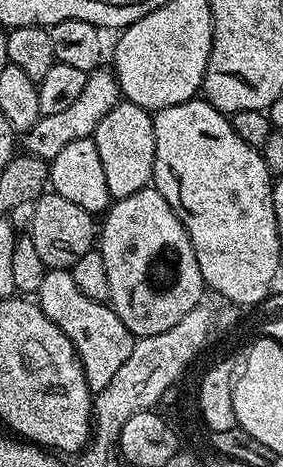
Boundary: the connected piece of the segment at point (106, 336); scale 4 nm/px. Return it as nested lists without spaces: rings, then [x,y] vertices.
[[[48,269],[45,279],[41,279],[37,303],[41,311],[45,311],[45,315],[53,319],[53,323],[57,323],[57,327],[61,327],[61,331],[65,331],[65,335],[73,343],[91,390],[109,387],[109,379],[113,379],[121,363],[129,359],[129,351],[133,351],[137,340],[111,310],[110,304],[81,295],[77,283],[73,283],[69,269]]]

